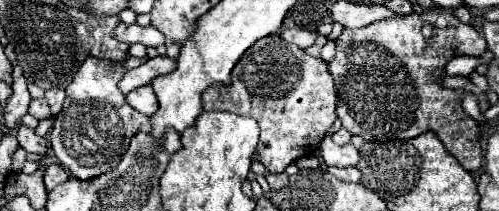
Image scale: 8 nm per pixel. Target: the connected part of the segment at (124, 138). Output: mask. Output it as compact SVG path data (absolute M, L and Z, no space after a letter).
M89 58L81 64L73 82L67 86L67 98L61 112L55 116L51 130L51 146L59 158L59 164L73 178L91 180L95 176L111 172L111 168L117 168L119 160L129 148L131 136L139 130L151 130L149 118L133 110L117 88L123 72L125 70L111 68L107 60Z

